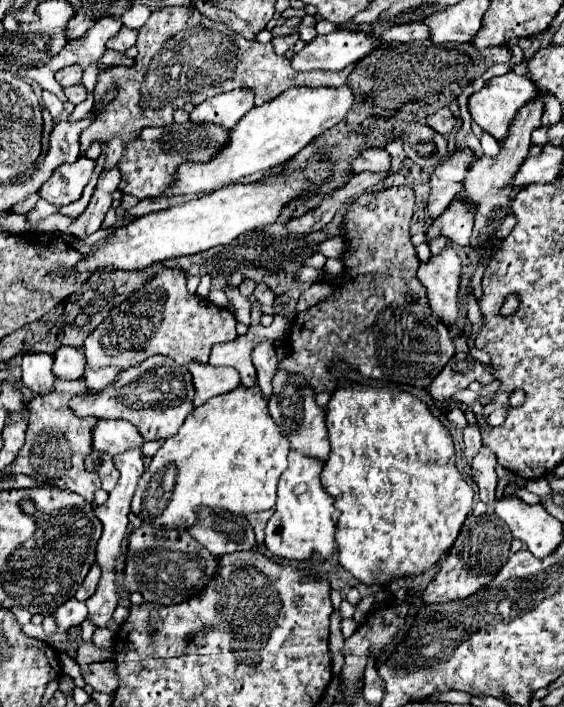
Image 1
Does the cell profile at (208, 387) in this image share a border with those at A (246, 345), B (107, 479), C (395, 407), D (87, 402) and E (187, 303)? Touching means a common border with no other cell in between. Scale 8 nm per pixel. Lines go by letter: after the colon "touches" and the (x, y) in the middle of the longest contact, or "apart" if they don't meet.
A: touches (227, 366)
B: apart
C: apart
D: touches (192, 386)
E: touches (197, 363)

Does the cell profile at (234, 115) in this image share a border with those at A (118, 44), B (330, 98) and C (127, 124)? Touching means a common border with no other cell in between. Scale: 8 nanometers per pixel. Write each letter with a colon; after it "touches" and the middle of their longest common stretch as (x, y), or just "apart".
A: apart
B: touches (242, 117)
C: touches (228, 91)

